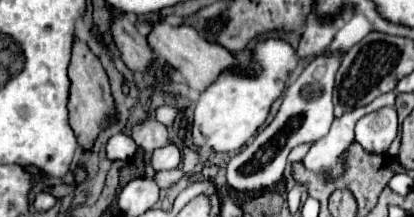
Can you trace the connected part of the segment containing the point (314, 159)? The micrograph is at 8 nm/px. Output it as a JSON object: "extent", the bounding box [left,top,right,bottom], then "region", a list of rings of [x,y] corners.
{"extent":[302,93,394,173],"region":[[[386,93],[376,97],[370,105],[360,107],[356,111],[344,113],[342,117],[334,119],[330,133],[326,139],[320,139],[316,143],[312,143],[312,147],[308,149],[308,153],[302,159],[302,165],[308,171],[334,171],[340,173],[342,171],[342,153],[348,149],[348,145],[354,141],[354,125],[360,117],[384,107],[384,105],[394,105],[394,93]]]}

